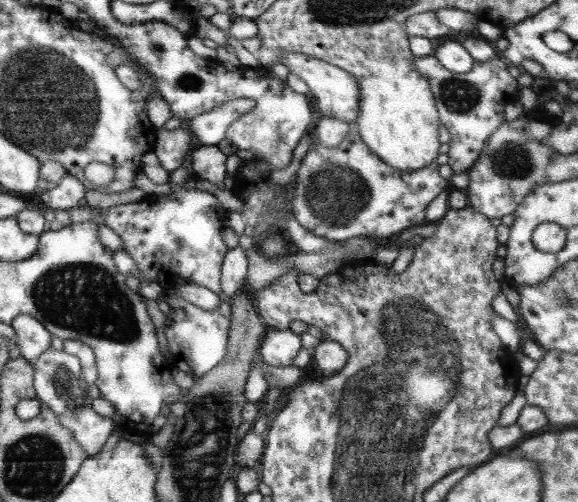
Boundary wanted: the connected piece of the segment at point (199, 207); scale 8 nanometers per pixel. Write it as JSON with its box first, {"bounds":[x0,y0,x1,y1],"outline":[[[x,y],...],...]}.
{"bounds":[100,182,231,294],"outline":[[[169,182],[167,184],[171,190],[167,195],[153,195],[136,203],[121,204],[103,210],[100,223],[117,233],[123,251],[135,261],[137,269],[146,280],[157,282],[161,286],[161,276],[165,276],[169,278],[169,285],[162,286],[163,289],[175,288],[179,286],[177,282],[183,282],[183,284],[197,284],[219,294],[220,268],[228,251],[223,244],[219,229],[223,226],[223,220],[231,214],[221,208],[215,195],[196,190],[191,182],[182,186]]]}

